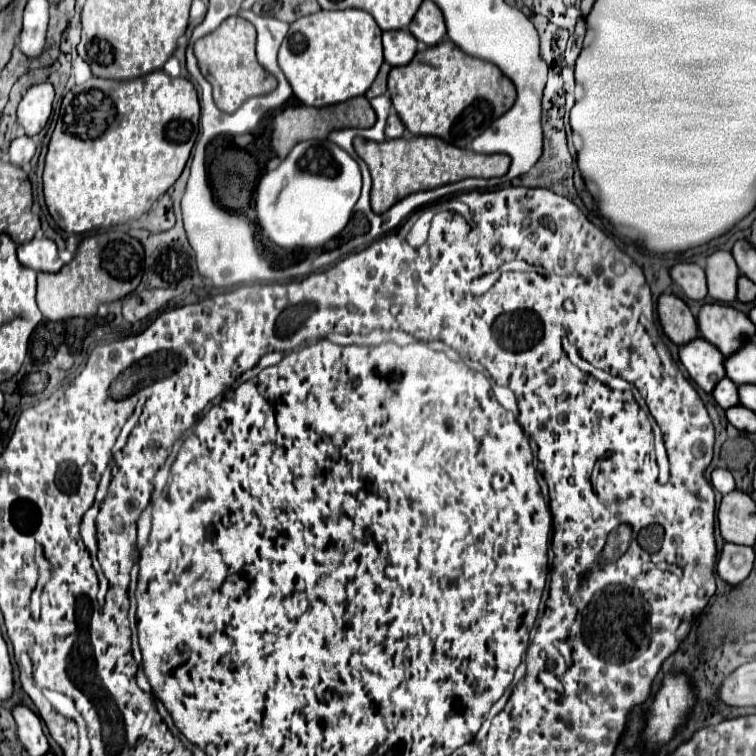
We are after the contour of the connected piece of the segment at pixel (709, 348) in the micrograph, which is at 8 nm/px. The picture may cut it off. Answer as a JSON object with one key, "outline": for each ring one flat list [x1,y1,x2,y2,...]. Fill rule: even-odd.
{"outline":[[697,337,689,345,681,347,679,359,685,365,689,377,705,391,711,393,715,385,725,377,725,357,715,345]]}

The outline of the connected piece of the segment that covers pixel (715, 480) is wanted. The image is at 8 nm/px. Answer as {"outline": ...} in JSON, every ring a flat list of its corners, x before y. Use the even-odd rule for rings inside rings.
{"outline":[[715,469,713,475,711,475,711,483,721,495,727,495,727,493,731,493,735,489,733,475,727,469]]}

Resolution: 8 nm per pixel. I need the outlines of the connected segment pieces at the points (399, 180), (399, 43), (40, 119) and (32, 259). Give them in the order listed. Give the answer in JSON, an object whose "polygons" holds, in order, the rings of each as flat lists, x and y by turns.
{"polygons":[[[357,137,353,141,357,155,369,165,373,177,371,209,385,213,399,199,423,191,435,189,447,183,455,183,467,177,503,177,511,165,507,155,479,155,475,151,459,149,437,137,411,137,411,139,387,139,381,143]],[[409,29,384,31,382,33,382,45,384,61,393,67,395,65,407,65,417,51,417,39,411,35]],[[37,83,33,85,19,103,17,117,29,137,37,135,49,121,51,105,53,105,53,85,51,83]],[[35,237,33,241,27,241,17,247,19,261,33,269,33,271,59,271,63,267,63,261,59,259,57,245,47,237]]]}

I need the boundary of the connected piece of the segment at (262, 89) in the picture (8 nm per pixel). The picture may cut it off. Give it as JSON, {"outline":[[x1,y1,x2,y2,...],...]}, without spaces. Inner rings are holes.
{"outline":[[243,17,225,19,213,33,197,39,193,49,203,77,213,87,215,105,225,113,233,113,243,105,245,99,267,95,277,87,277,79,267,73,255,57,255,27]]}

